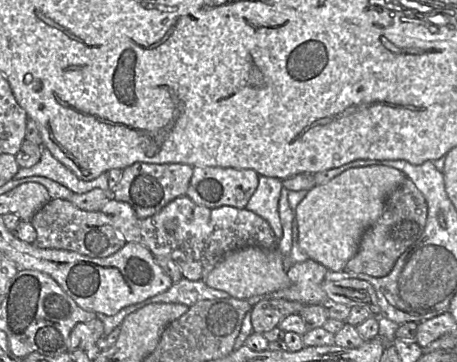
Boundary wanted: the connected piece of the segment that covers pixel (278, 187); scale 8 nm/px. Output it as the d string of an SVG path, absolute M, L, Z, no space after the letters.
M259 175L258 187L245 208L266 220L277 239L283 236L278 210L282 188L282 180Z

